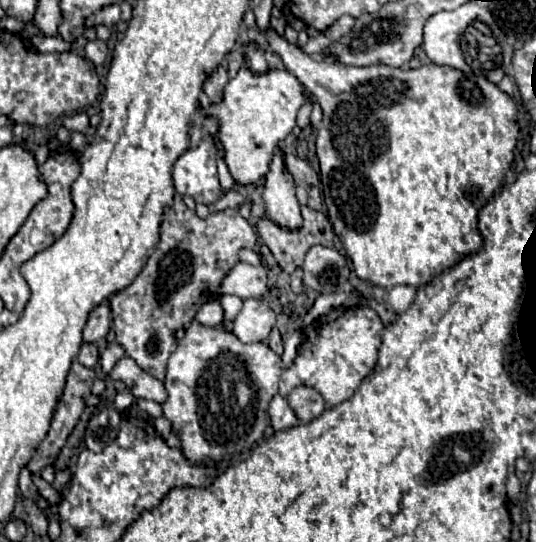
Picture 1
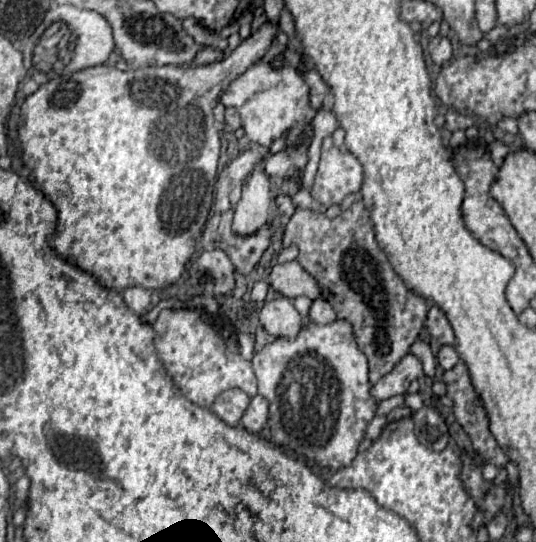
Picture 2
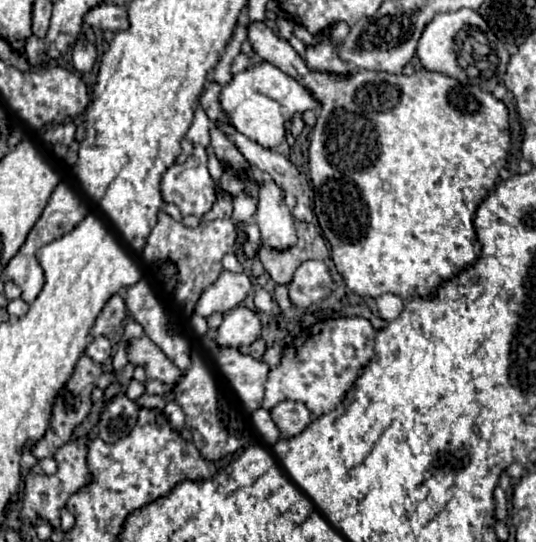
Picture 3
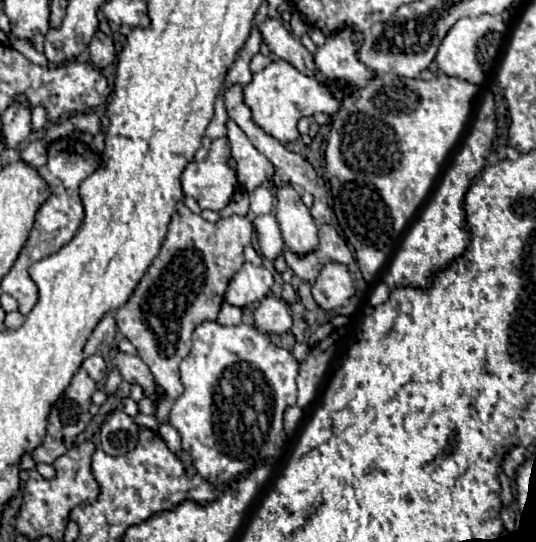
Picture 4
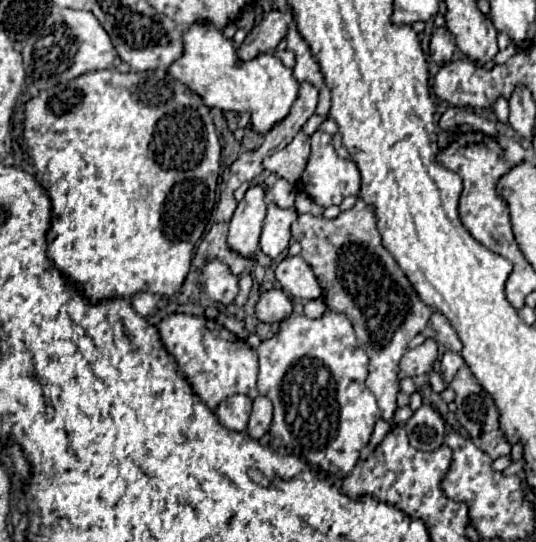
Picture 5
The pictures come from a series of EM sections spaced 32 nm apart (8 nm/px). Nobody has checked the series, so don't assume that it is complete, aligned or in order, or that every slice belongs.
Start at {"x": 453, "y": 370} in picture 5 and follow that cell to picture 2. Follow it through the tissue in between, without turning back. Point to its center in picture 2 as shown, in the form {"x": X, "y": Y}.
{"x": 447, "y": 357}

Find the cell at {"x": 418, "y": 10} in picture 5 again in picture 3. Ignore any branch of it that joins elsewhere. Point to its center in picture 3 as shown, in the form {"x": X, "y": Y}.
{"x": 104, "y": 16}

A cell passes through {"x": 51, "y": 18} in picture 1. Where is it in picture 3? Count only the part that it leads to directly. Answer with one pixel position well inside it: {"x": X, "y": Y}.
{"x": 42, "y": 7}

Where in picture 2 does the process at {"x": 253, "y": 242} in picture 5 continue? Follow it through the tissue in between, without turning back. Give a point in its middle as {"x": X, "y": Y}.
{"x": 252, "y": 212}

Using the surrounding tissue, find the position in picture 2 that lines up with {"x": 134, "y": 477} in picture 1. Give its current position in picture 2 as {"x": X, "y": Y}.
{"x": 401, "y": 477}

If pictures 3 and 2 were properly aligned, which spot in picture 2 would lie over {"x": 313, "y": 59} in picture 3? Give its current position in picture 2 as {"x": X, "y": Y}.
{"x": 218, "y": 56}

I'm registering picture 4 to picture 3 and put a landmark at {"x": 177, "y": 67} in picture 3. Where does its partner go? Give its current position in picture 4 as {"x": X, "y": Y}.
{"x": 198, "y": 63}

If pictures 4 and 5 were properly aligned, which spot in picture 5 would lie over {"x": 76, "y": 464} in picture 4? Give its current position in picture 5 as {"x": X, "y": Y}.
{"x": 467, "y": 460}

